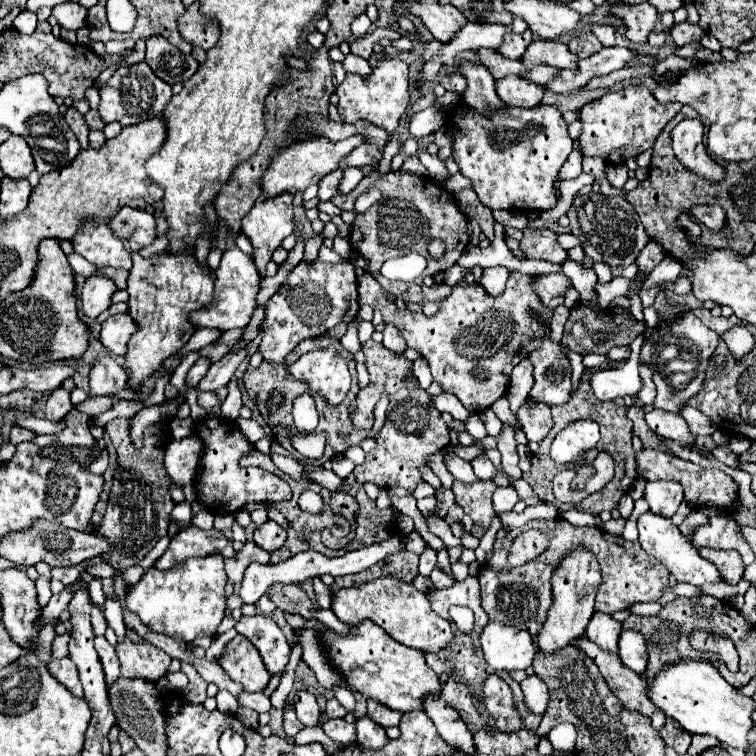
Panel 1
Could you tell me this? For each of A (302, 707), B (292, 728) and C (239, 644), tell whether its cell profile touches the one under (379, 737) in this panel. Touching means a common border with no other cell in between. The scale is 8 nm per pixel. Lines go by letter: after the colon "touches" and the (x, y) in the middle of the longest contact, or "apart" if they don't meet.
A: apart
B: apart
C: apart

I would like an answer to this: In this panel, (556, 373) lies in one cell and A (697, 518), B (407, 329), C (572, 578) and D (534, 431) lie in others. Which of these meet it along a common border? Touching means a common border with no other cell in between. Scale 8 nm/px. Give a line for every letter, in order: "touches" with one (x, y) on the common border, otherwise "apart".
A: apart
B: touches (539, 342)
C: apart
D: touches (544, 403)

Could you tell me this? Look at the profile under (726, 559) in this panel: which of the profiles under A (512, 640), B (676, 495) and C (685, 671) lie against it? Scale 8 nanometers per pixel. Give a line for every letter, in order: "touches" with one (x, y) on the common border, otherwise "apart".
A: apart
B: apart
C: apart

